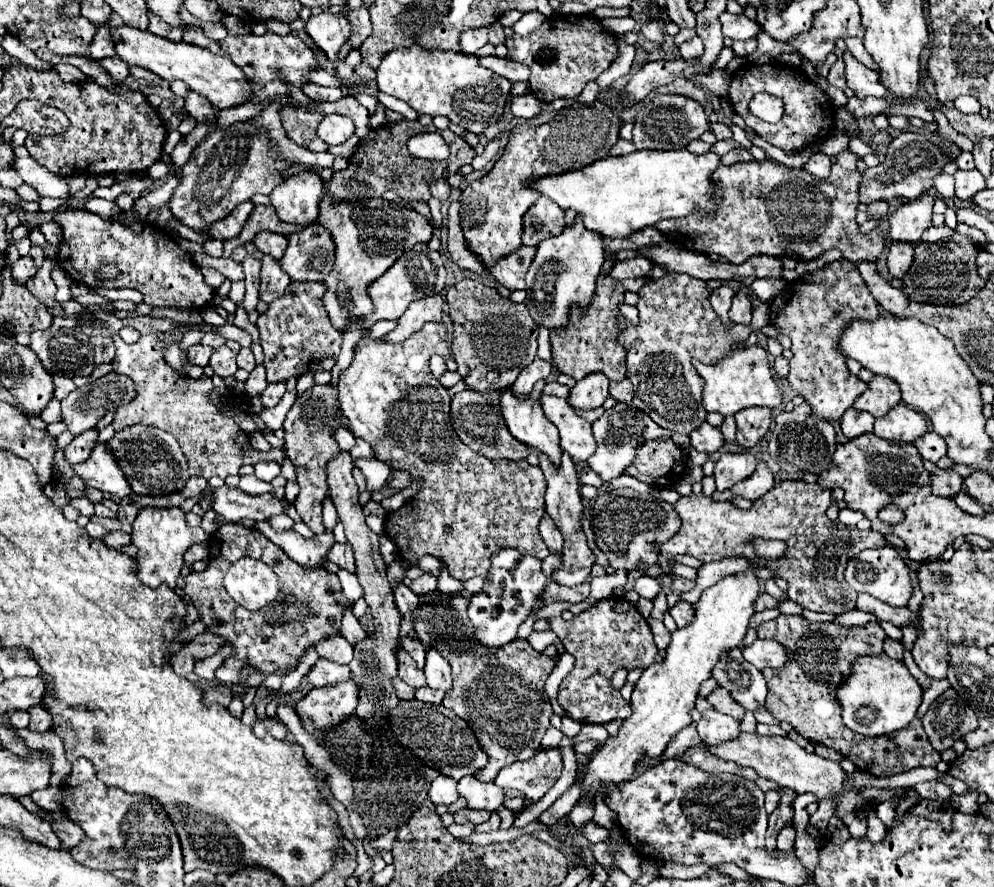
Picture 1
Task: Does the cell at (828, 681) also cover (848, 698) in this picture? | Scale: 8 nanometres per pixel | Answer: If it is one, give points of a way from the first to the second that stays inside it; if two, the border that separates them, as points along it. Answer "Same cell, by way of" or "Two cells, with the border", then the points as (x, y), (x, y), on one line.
Two cells, with the border (861, 657), (852, 665), (851, 676), (839, 686), (839, 689), (836, 689), (836, 699), (842, 708), (843, 724), (853, 732), (863, 735)

